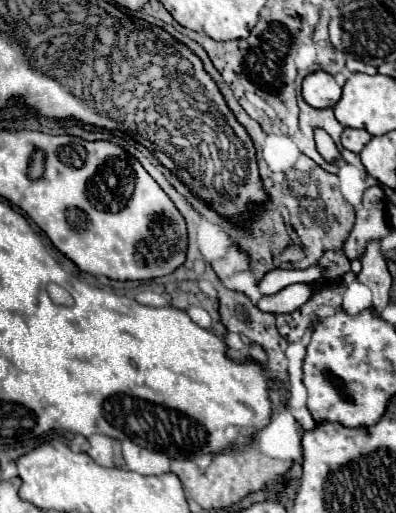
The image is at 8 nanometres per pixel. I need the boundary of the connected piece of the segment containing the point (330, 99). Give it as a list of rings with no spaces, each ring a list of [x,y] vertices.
[[[318,70],[304,78],[302,82],[302,98],[312,108],[332,108],[342,96],[342,88],[336,84],[332,74]]]

